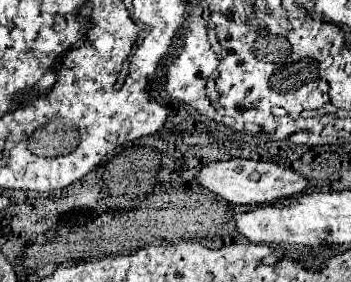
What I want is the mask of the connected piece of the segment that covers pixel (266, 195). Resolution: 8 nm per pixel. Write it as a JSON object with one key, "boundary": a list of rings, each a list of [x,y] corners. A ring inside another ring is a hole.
{"boundary":[[[229,160],[229,162],[209,162],[203,166],[195,180],[209,192],[221,196],[231,204],[273,204],[279,198],[289,198],[299,194],[307,188],[307,180],[297,172],[285,170],[273,162],[259,162],[259,160]]]}

